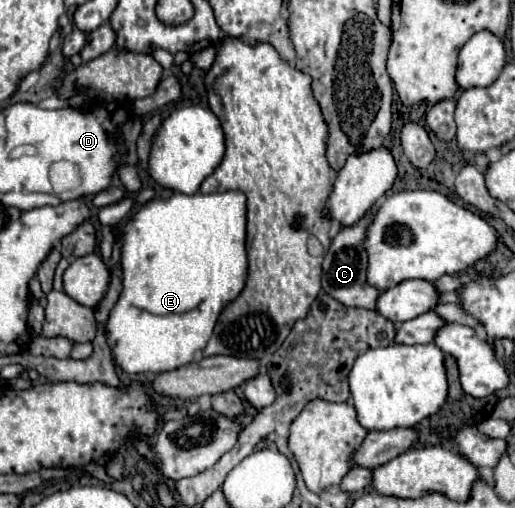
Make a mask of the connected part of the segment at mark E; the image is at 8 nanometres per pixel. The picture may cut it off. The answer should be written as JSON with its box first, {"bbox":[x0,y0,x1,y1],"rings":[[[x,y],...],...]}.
{"bbox":[104,192,248,374],"rings":[[[222,192],[222,194],[172,194],[166,200],[152,200],[148,202],[144,208],[140,208],[138,214],[134,214],[130,220],[126,220],[124,228],[122,228],[122,238],[124,238],[124,246],[122,246],[122,292],[120,298],[116,302],[116,306],[112,308],[108,322],[104,324],[106,330],[106,340],[112,348],[112,354],[116,358],[116,362],[128,372],[128,374],[148,374],[148,372],[170,372],[176,370],[184,364],[190,364],[194,360],[194,354],[198,350],[204,350],[212,330],[216,326],[216,320],[220,316],[220,312],[232,302],[236,300],[236,296],[244,290],[246,284],[246,276],[248,276],[248,256],[246,256],[246,196],[242,192]]]}

